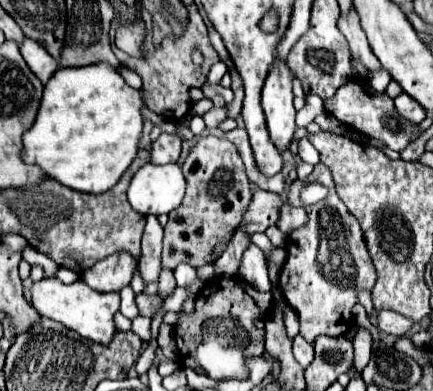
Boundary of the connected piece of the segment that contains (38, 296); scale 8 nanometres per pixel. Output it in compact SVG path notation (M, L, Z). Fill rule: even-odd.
M42 278L40 282L34 282L30 292L32 292L30 304L38 310L40 316L56 320L88 340L96 340L100 344L112 340L116 332L112 318L120 308L120 294L116 292L102 294L86 286L82 280L76 280L74 284L62 284L56 278Z

